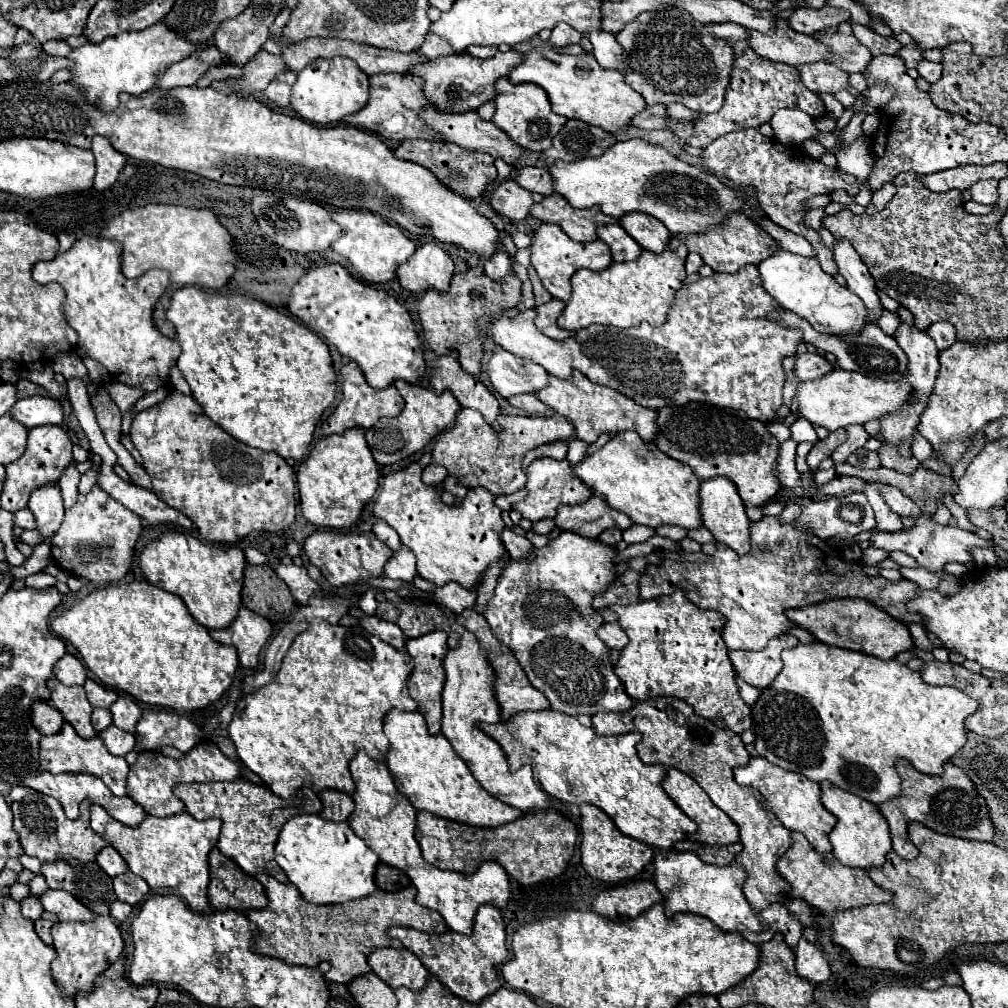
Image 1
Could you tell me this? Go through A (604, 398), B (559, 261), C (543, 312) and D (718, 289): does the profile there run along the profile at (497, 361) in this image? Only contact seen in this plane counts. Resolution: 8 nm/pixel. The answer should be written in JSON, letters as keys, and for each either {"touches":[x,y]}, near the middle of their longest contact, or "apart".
{"A":{"touches":[544,385]},"B":"apart","C":"apart","D":{"touches":[523,358]}}

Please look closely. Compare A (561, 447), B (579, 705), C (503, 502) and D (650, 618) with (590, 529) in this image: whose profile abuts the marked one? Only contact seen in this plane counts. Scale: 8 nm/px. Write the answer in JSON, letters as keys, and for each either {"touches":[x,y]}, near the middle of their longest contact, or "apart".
{"A":"apart","B":{"touches":[580,534]},"C":"apart","D":"apart"}

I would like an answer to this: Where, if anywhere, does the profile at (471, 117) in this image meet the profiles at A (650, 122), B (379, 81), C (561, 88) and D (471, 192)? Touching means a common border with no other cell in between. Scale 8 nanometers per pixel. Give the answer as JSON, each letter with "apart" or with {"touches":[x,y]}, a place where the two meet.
{"A":"apart","B":{"touches":[426,125]},"C":"apart","D":{"touches":[467,148]}}

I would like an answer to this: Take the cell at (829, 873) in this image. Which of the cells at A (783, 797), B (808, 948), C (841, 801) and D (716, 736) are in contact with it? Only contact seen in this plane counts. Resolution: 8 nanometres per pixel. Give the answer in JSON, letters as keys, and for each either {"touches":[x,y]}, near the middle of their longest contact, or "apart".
{"A":{"touches":[810,842]},"B":"apart","C":{"touches":[847,864]},"D":{"touches":[786,880]}}

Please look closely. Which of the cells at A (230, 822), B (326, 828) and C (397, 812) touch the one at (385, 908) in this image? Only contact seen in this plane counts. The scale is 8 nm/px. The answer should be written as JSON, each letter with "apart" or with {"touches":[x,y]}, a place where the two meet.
{"A":{"touches":[273,876]},"B":{"touches":[347,900]},"C":{"touches":[428,907]}}

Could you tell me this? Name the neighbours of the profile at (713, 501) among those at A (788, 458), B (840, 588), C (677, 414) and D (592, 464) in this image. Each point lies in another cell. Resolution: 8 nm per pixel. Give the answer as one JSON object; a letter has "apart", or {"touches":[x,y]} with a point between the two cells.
{"A":"apart","B":{"touches":[735,550]},"C":{"touches":[732,482]},"D":{"touches":[699,503]}}

